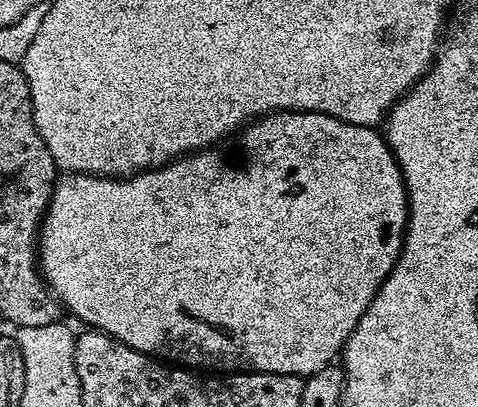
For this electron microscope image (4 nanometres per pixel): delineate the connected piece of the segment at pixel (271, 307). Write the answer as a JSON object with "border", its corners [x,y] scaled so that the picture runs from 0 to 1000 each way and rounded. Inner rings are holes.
{"border":[[[563,275],[559,285],[546,285],[521,302],[508,317],[500,337],[502,356],[494,373],[467,373],[467,361],[446,359],[421,364],[416,373],[397,373],[391,383],[356,393],[331,413],[287,423],[266,437],[238,432],[188,432],[182,428],[142,428],[119,440],[109,467],[109,494],[100,514],[92,518],[79,563],[79,656],[92,695],[100,700],[111,727],[151,776],[161,776],[186,808],[218,816],[224,826],[236,826],[247,840],[272,850],[280,860],[305,867],[308,875],[324,875],[345,889],[358,889],[368,899],[383,899],[395,909],[441,909],[452,919],[483,919],[487,914],[579,914],[582,919],[607,919],[609,924],[649,926],[665,909],[688,902],[695,885],[713,872],[720,845],[732,830],[732,821],[749,801],[749,781],[766,771],[766,752],[791,722],[799,693],[816,673],[816,663],[828,651],[837,617],[845,602],[845,563],[854,555],[854,469],[841,437],[841,418],[816,369],[810,344],[785,312],[768,314],[732,300],[715,300],[680,275]]]}

